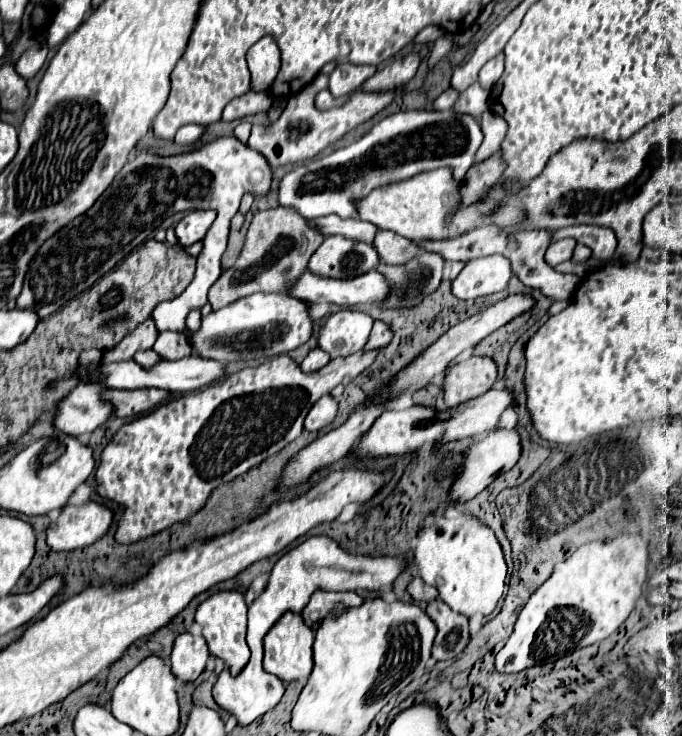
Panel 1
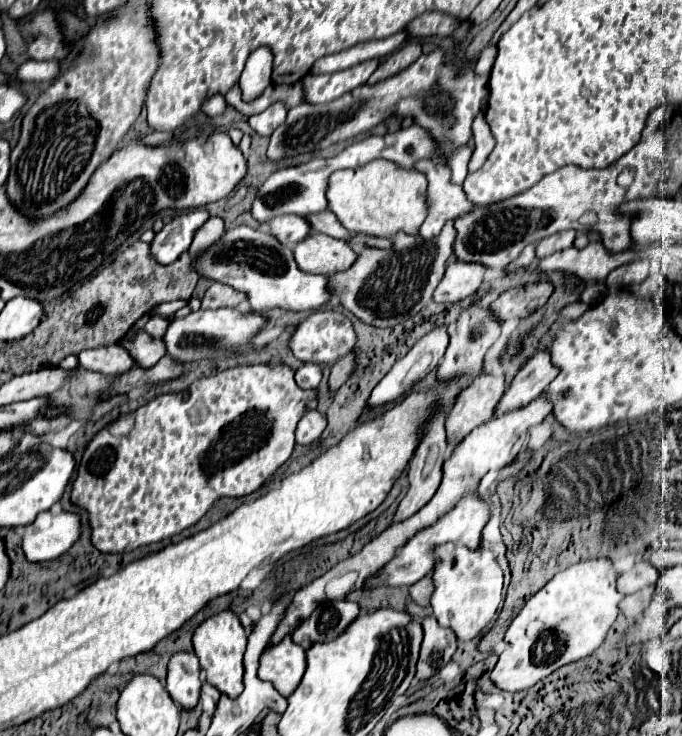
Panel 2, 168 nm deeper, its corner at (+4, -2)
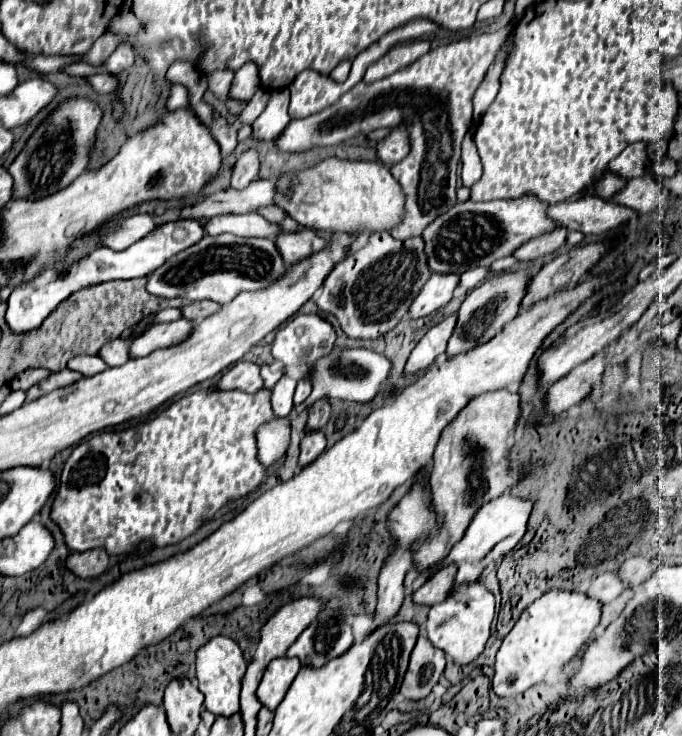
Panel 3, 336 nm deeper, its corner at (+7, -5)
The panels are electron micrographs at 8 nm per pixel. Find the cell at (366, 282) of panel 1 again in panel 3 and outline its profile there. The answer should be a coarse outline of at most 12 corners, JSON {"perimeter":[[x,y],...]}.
{"perimeter":[[203,236],[149,276],[155,296],[231,302],[287,268],[271,238]]}

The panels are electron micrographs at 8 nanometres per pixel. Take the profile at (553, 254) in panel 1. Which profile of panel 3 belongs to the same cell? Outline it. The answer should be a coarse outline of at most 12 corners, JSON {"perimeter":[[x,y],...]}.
{"perimeter":[[557,228],[529,240],[513,256],[531,262],[553,254],[567,240],[567,230]]}

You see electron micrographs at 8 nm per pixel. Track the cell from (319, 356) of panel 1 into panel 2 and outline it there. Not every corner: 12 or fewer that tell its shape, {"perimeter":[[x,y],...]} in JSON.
{"perimeter":[[306,363],[296,371],[300,389],[316,389],[322,371]]}

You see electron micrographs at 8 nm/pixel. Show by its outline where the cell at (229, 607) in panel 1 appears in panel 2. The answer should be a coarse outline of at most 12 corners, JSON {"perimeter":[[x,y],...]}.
{"perimeter":[[232,611],[194,631],[206,681],[230,699],[244,689],[246,633]]}

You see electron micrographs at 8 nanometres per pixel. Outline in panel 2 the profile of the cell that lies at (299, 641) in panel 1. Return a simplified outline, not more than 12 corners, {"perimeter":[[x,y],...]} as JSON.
{"perimeter":[[284,637],[260,657],[258,677],[290,697],[306,671],[304,649]]}

